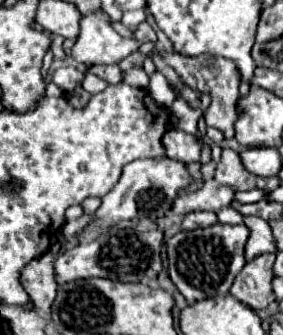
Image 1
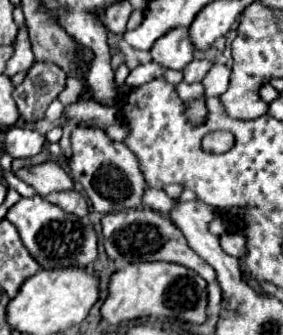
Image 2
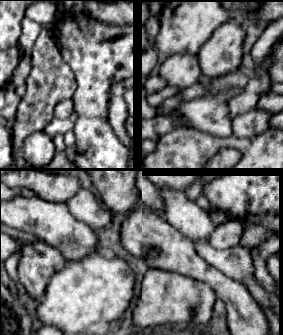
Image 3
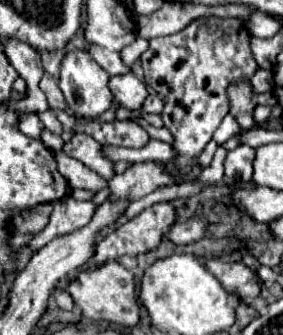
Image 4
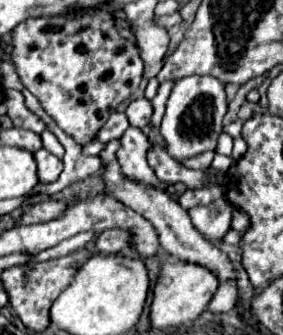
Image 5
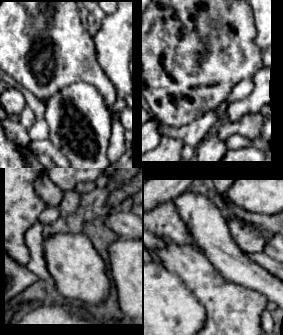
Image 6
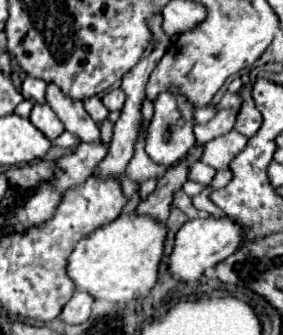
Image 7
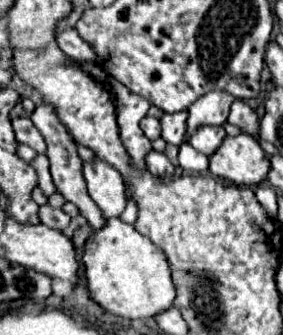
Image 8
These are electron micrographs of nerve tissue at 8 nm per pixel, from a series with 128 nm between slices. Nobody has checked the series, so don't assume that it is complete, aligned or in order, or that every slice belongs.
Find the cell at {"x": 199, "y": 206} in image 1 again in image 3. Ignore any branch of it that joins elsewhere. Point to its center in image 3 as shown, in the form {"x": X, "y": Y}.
{"x": 49, "y": 186}

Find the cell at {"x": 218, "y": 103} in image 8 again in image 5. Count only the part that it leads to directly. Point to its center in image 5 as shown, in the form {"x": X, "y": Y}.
{"x": 178, "y": 236}

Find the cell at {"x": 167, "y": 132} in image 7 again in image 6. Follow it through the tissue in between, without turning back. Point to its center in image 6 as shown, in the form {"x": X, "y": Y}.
{"x": 79, "y": 124}

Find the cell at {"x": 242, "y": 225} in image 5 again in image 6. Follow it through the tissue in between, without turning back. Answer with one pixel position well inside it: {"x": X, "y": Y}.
{"x": 48, "y": 192}

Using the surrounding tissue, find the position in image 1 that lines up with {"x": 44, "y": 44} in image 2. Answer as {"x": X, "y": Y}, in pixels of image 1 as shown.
{"x": 231, "y": 62}

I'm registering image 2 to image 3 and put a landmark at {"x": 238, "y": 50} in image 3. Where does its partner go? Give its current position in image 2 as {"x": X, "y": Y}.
{"x": 217, "y": 43}

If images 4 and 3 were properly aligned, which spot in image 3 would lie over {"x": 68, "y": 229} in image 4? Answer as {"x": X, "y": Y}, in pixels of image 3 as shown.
{"x": 213, "y": 230}

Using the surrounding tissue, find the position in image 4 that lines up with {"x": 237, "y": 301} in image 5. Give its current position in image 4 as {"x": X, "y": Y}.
{"x": 45, "y": 291}

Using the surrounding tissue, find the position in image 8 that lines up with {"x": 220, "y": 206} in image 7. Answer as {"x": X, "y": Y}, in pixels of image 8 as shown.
{"x": 43, "y": 226}

